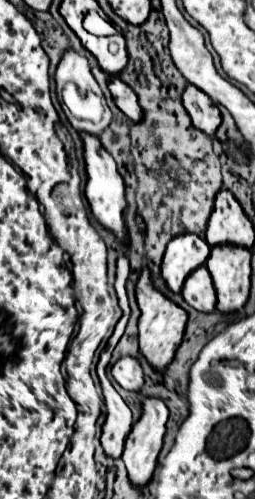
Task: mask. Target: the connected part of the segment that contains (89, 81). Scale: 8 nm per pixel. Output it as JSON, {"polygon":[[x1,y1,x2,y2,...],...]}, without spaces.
{"polygon":[[72,48,64,50,62,60,56,68,56,90,62,92,62,86,66,82,74,82,82,92,86,92,86,88,92,88,92,92,98,92,98,84,90,72,88,60]]}

